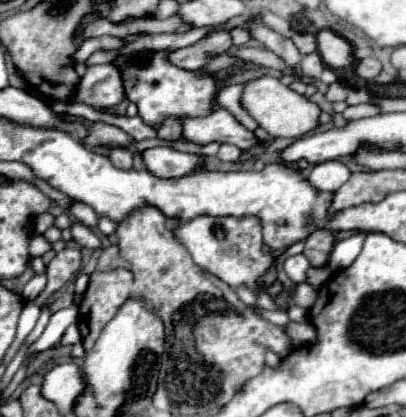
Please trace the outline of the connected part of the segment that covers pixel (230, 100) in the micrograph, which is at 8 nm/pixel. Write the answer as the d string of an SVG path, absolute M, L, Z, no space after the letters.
M229 84L219 90L217 94L217 104L225 110L229 110L247 130L255 130L257 122L251 118L251 114L243 108L241 104L241 94L243 94L243 84Z

